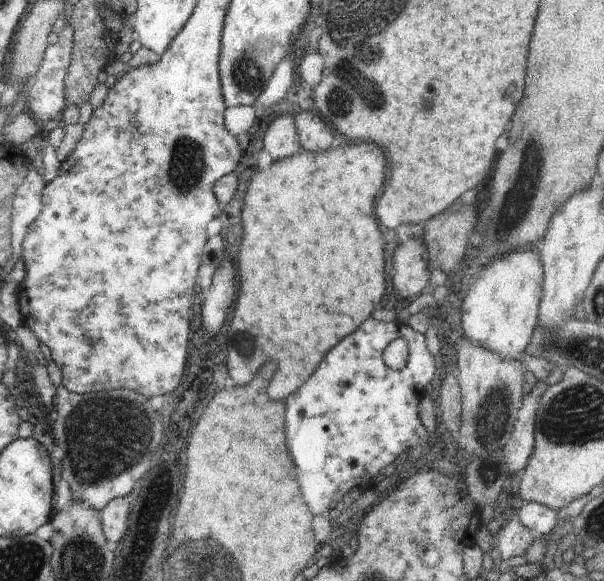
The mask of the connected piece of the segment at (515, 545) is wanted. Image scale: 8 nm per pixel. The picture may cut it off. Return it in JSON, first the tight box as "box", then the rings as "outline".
{"box":[494,520,537,560],"outline":[[[520,520],[507,521],[494,538],[497,540],[496,549],[505,560],[512,556],[524,555],[528,548],[535,542],[537,534],[531,532]]]}

